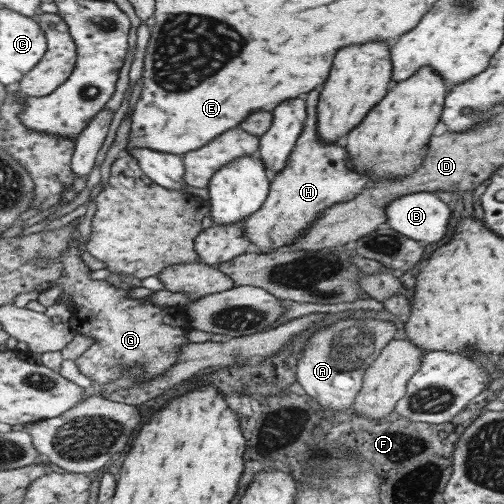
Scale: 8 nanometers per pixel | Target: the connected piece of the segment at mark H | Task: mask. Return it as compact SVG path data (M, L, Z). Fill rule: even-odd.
M319 88L307 92L305 96L306 120L301 134L285 160L285 168L270 177L268 193L263 204L243 220L243 236L253 247L259 248L259 253L282 250L287 244L297 240L317 220L321 210L337 202L352 200L362 191L363 186L371 183L367 174L357 174L349 168L345 148L339 148L337 143L325 144L319 140L319 134L315 130L318 91Z

